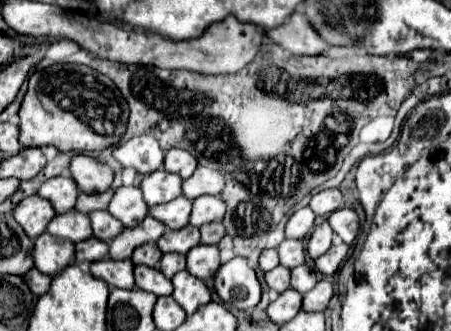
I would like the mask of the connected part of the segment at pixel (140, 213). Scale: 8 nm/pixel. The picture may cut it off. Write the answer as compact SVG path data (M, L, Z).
M120 187L116 189L110 207L116 219L120 219L126 227L136 227L148 215L148 205L142 199L142 191L138 187Z

